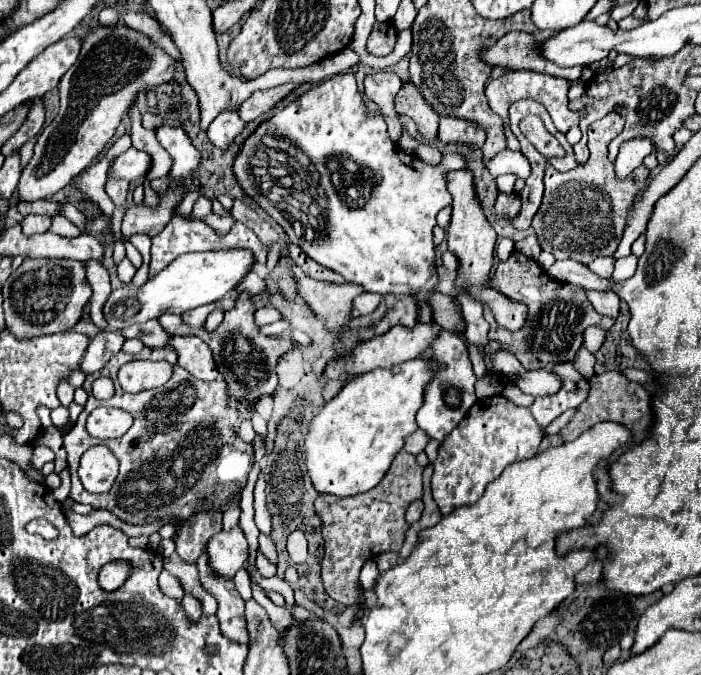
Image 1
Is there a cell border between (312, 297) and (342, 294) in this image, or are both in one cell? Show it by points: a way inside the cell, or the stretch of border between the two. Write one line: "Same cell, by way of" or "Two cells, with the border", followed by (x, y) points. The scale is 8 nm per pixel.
Same cell, by way of (327, 292)

